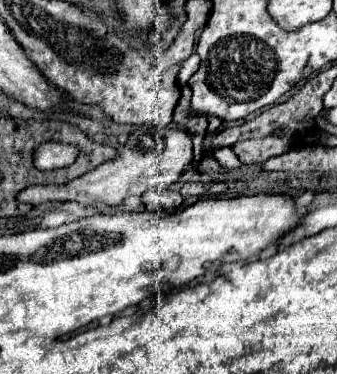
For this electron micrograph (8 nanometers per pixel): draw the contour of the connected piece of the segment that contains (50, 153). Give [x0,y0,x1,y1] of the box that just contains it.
[34,142,78,170]

